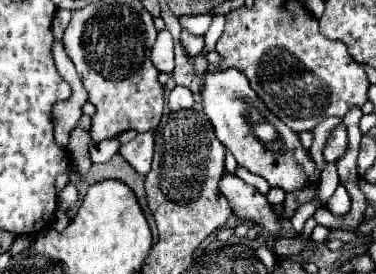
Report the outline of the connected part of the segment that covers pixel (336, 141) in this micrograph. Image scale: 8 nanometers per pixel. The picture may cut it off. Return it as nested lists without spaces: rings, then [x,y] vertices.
[[[339,124],[339,126],[335,126],[335,128],[331,130],[331,134],[329,134],[329,138],[327,138],[327,144],[325,144],[325,150],[323,150],[325,162],[329,162],[329,164],[337,162],[339,158],[345,156],[347,148],[349,148],[347,130],[345,130],[343,124]]]

